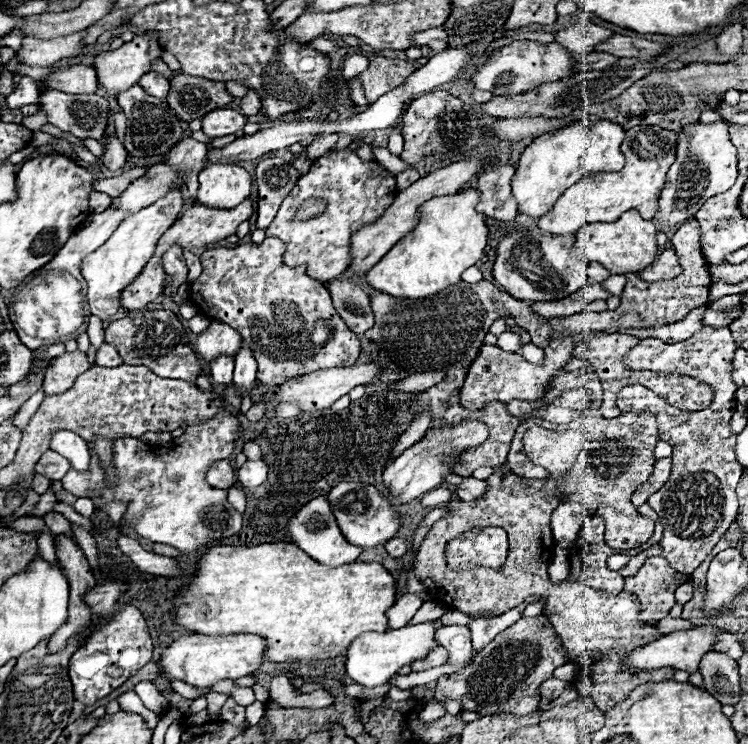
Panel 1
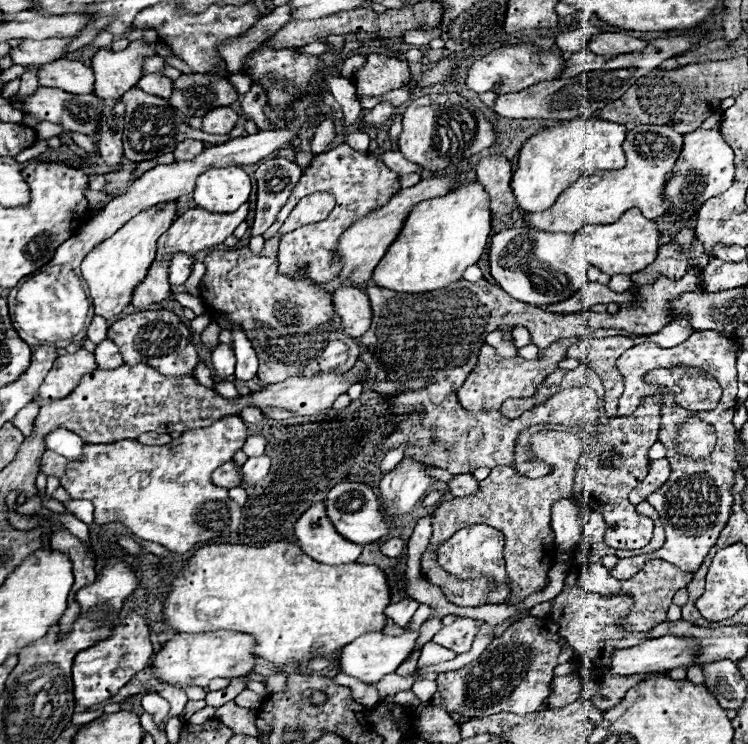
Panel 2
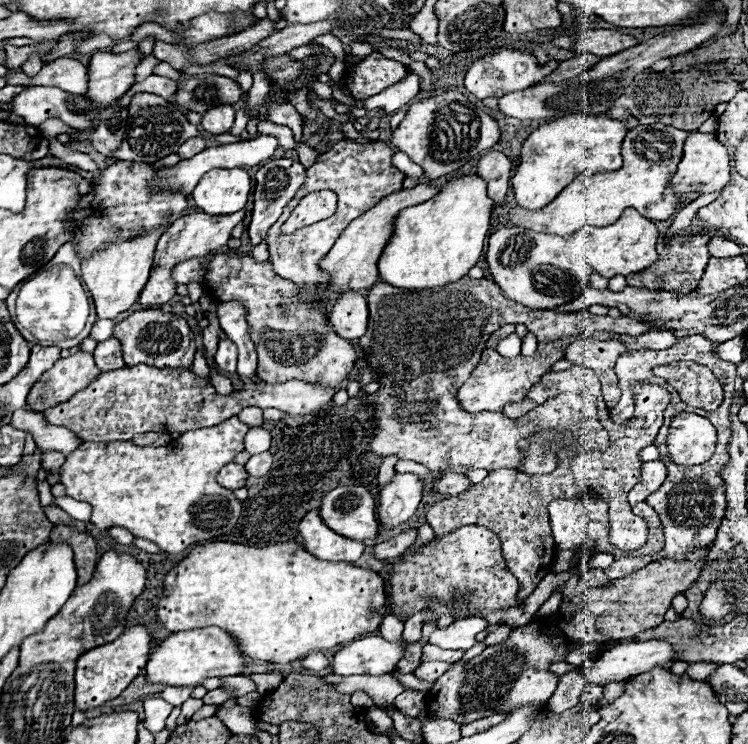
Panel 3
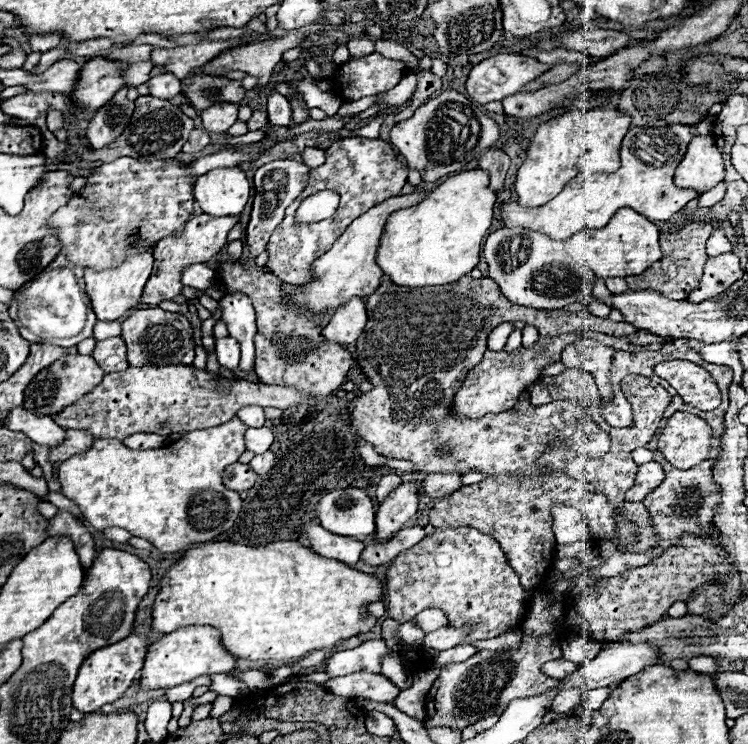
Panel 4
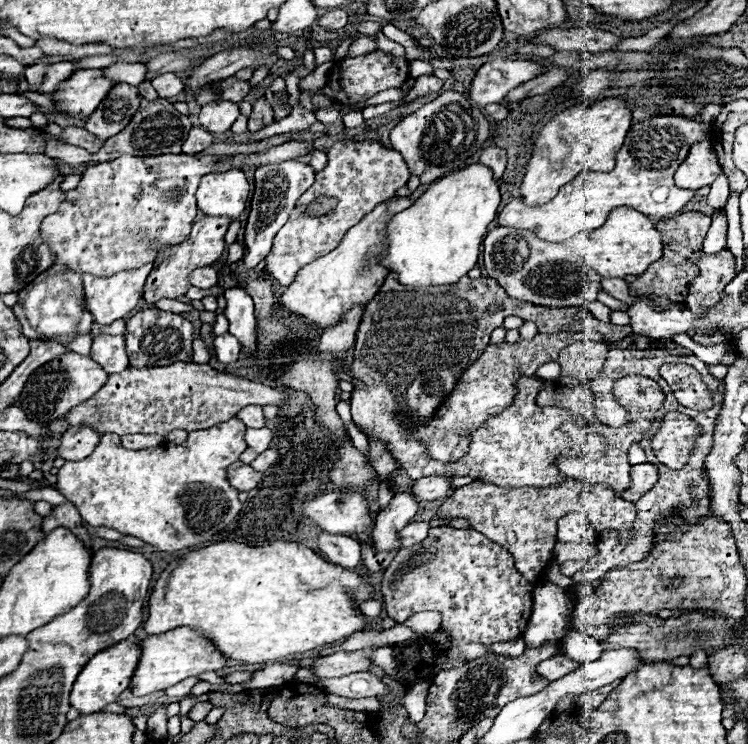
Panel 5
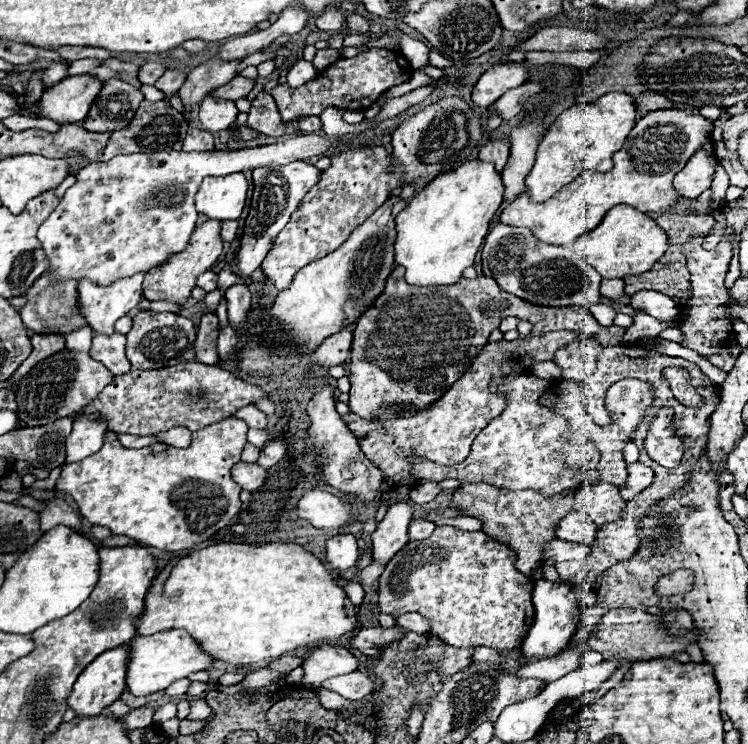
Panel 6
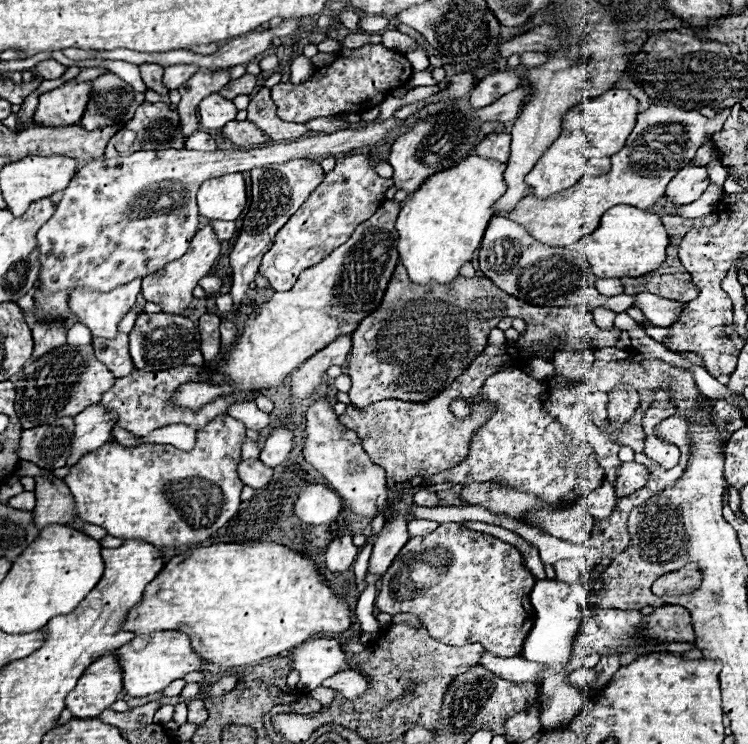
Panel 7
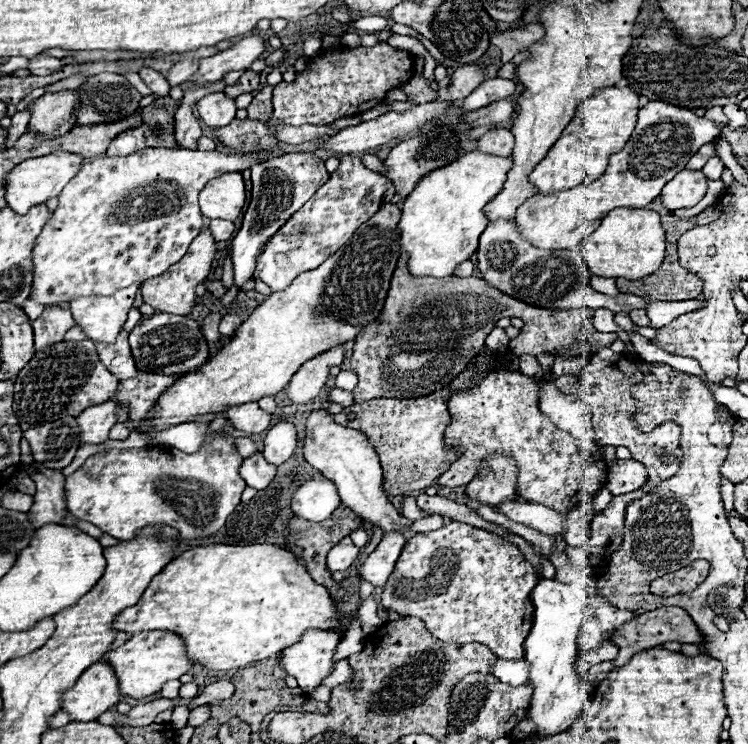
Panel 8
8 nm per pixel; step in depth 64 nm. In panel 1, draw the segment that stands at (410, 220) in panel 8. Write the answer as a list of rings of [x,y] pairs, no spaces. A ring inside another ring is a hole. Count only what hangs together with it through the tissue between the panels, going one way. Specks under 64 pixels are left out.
[[[478,188],[462,190],[454,196],[434,198],[420,206],[418,224],[366,274],[366,282],[380,292],[396,298],[426,298],[458,284],[462,272],[474,266],[486,248],[486,216],[476,212]]]

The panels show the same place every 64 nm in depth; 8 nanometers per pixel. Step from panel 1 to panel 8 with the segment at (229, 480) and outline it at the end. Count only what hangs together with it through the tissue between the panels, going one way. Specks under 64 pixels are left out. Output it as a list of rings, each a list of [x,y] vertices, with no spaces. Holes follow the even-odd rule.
[[[256,452],[254,456],[248,456],[240,466],[240,476],[246,480],[248,486],[256,490],[264,490],[276,476],[276,466],[266,462],[262,452]]]

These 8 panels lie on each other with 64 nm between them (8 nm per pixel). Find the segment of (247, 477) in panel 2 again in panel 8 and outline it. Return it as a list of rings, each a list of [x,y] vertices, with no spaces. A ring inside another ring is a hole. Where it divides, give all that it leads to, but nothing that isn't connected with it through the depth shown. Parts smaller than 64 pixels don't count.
[[[280,420],[274,424],[264,438],[264,458],[276,466],[286,462],[296,450],[296,426],[292,422]]]

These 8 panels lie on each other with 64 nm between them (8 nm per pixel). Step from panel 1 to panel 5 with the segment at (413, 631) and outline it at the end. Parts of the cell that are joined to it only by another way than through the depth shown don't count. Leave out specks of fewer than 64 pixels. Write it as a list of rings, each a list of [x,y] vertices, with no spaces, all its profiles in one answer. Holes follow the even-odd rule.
[[[334,652],[328,656],[320,656],[310,664],[310,670],[316,678],[338,678],[352,672],[362,672],[372,666],[370,654],[360,652]]]

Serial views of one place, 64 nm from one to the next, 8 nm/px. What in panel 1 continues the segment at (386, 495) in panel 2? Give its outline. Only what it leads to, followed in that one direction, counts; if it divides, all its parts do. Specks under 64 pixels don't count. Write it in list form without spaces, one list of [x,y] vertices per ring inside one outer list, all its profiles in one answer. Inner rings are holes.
[[[464,422],[460,426],[454,426],[454,428],[432,428],[426,432],[426,436],[416,442],[414,446],[410,446],[398,460],[394,460],[392,464],[386,466],[384,470],[384,488],[388,490],[388,494],[392,496],[392,500],[396,504],[410,504],[412,500],[420,498],[422,494],[438,488],[444,480],[444,472],[452,472],[450,464],[444,464],[440,462],[440,456],[458,456],[460,452],[464,452],[466,448],[472,448],[472,446],[478,446],[486,440],[488,436],[488,430],[482,422]]]

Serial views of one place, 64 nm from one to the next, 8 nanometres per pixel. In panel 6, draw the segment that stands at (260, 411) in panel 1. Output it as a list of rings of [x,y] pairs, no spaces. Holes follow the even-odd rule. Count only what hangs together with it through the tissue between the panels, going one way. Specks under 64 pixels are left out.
[[[248,404],[246,408],[238,408],[238,412],[234,412],[234,416],[244,420],[248,424],[248,428],[258,428],[258,430],[266,428],[266,420],[268,420],[268,416],[264,412],[260,412],[254,404]]]

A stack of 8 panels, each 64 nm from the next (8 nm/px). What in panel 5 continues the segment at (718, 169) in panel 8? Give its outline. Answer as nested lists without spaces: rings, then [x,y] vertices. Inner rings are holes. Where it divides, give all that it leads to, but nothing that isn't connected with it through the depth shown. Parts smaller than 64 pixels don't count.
[[[720,172],[718,180],[710,186],[710,194],[706,196],[706,204],[712,206],[712,208],[716,208],[716,210],[722,210],[724,204],[726,204],[728,192],[730,192],[730,188],[728,188],[728,178],[724,176],[724,172]]]

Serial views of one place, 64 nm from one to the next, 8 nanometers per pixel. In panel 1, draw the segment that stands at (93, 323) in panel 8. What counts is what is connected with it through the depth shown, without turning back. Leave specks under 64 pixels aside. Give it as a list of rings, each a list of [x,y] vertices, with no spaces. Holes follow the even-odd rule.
[[[176,190],[170,192],[166,198],[150,204],[148,208],[142,208],[136,214],[130,214],[116,228],[116,232],[110,236],[110,240],[106,240],[106,244],[102,244],[102,248],[96,248],[90,256],[86,256],[86,260],[82,262],[82,276],[88,282],[86,298],[88,298],[90,312],[94,316],[108,318],[108,316],[114,316],[120,312],[122,290],[126,288],[126,284],[130,284],[130,280],[134,280],[134,276],[138,276],[138,272],[142,272],[144,264],[154,254],[158,238],[178,220],[182,206],[184,206],[182,192],[176,192]]]

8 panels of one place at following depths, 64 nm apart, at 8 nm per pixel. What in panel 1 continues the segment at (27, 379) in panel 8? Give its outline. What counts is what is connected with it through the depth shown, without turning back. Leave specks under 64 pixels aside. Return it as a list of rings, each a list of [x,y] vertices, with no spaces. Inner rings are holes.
[[[76,350],[76,352],[64,352],[62,356],[56,356],[46,370],[46,378],[42,384],[44,394],[52,396],[52,394],[66,392],[66,388],[70,388],[74,380],[90,368],[92,364],[88,362],[86,352]]]

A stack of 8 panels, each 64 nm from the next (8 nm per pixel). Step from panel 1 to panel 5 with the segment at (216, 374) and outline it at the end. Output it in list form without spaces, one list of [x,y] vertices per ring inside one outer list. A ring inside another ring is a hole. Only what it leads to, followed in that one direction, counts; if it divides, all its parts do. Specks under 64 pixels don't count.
[[[226,332],[222,336],[216,336],[214,338],[214,348],[216,348],[218,362],[222,362],[222,364],[234,364],[238,360],[240,342],[230,332]]]

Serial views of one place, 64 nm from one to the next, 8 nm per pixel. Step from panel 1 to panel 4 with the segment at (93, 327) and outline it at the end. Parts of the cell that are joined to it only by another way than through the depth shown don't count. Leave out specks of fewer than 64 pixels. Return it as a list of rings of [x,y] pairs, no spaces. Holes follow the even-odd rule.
[[[98,320],[94,326],[94,338],[96,340],[108,338],[108,336],[120,336],[120,332],[122,332],[122,326],[118,320],[114,320],[114,322],[100,322]]]

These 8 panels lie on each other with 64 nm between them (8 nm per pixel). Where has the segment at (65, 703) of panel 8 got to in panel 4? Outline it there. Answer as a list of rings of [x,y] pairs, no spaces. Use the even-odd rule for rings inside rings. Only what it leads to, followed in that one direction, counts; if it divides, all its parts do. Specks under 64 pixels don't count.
[[[130,634],[128,638],[124,638],[116,644],[110,644],[106,648],[92,652],[84,660],[84,664],[78,672],[78,678],[74,682],[72,706],[76,710],[88,714],[88,712],[98,712],[104,704],[118,700],[128,690],[128,686],[132,684],[136,674],[140,674],[144,658],[146,658],[146,638],[136,636],[136,634]]]

